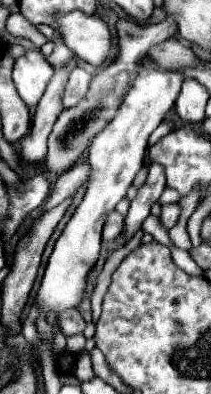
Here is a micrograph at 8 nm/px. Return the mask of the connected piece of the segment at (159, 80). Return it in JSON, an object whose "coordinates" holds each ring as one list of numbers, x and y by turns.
{"coordinates":[[144,69,138,79,134,81,132,89,124,97,116,117,104,127,102,133,98,133,90,145,90,155,88,161,92,165,92,173,88,179,86,195,82,203,78,205,76,213,64,227,62,235,58,237,54,251,48,259,46,273,42,277,42,285,36,293,36,305,38,311,48,319,50,315,54,317,52,323,52,335,40,335,42,345,52,345,56,333,60,331,60,315,68,309,76,309,80,301,84,299,86,285,88,285,88,273,94,269,100,247,102,247,102,227,106,217,114,211,114,207,126,197,128,187,132,185,132,179,136,173,142,169,144,159,146,159,146,149,148,149,148,137,150,133,164,121,166,113,172,109,180,85,184,81,182,73,162,73,162,71,152,71]]}

